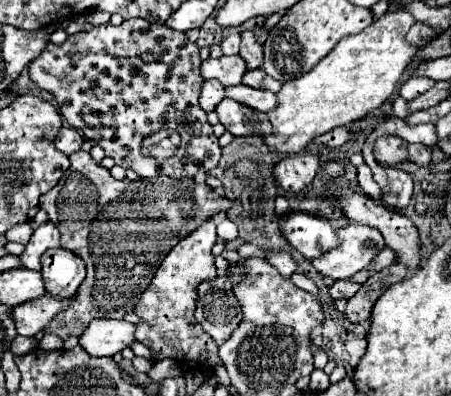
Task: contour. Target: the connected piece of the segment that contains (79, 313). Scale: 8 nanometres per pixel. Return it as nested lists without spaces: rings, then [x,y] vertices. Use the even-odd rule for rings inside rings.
[[[85,150],[75,152],[73,156],[69,156],[69,160],[71,166],[65,172],[65,178],[61,178],[57,186],[53,186],[53,190],[43,194],[39,200],[39,206],[47,212],[49,220],[53,220],[53,224],[61,232],[61,248],[67,248],[81,256],[87,266],[87,276],[77,290],[77,300],[65,312],[53,318],[51,324],[57,326],[45,328],[45,332],[57,334],[61,340],[67,340],[69,336],[81,336],[89,322],[95,318],[123,318],[127,312],[133,312],[137,300],[149,286],[151,276],[157,272],[167,252],[181,240],[181,236],[191,232],[197,220],[205,220],[217,212],[227,212],[227,208],[231,206],[225,196],[217,194],[207,184],[197,184],[193,178],[141,178],[133,182],[133,188],[129,188],[127,178],[111,178],[109,170],[97,164]]]

